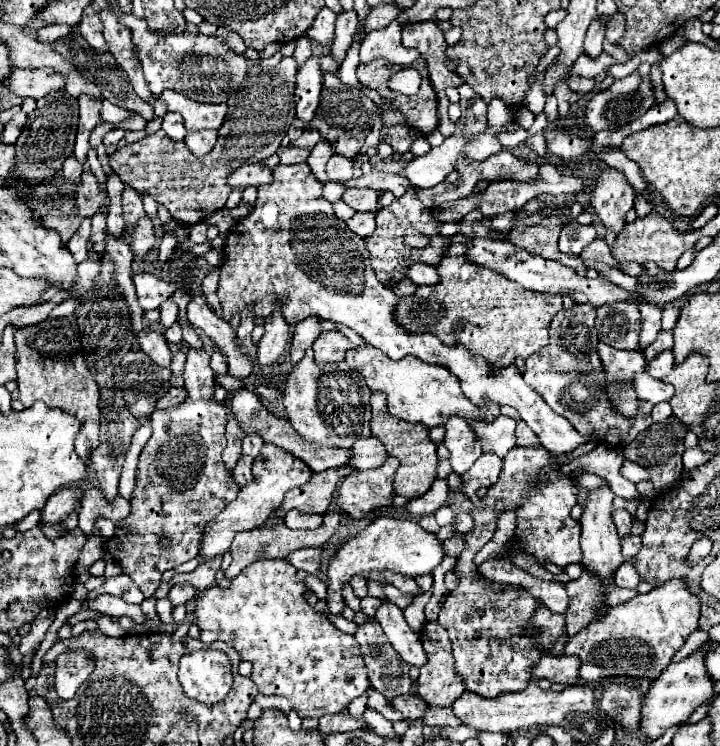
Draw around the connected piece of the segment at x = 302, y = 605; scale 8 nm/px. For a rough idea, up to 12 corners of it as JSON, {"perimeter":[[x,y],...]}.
{"perimeter":[[260,559],[192,607],[302,719],[370,683],[354,635]]}

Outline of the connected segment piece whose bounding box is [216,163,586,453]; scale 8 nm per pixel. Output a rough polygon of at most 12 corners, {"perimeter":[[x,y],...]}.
{"perimeter":[[306,163],[278,165],[226,235],[226,321],[342,323],[390,359],[448,367],[550,453],[586,441],[514,365],[410,335],[366,239]]}

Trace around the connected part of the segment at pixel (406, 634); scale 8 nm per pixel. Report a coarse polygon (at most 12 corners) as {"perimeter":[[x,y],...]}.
{"perimeter":[[384,601],[376,611],[388,641],[410,665],[424,665],[420,635],[402,609]]}

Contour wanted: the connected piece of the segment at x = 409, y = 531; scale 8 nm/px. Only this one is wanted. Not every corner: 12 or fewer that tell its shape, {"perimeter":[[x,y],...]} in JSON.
{"perimeter":[[378,517],[328,565],[328,607],[356,573],[432,573],[444,543],[416,521]]}

